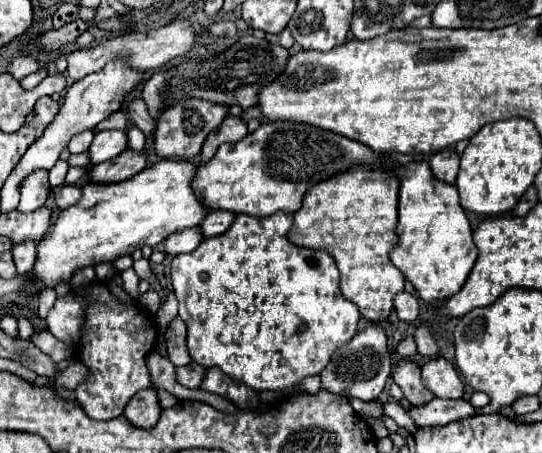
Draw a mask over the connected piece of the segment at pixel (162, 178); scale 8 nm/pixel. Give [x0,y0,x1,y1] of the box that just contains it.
[22,158,208,296]

